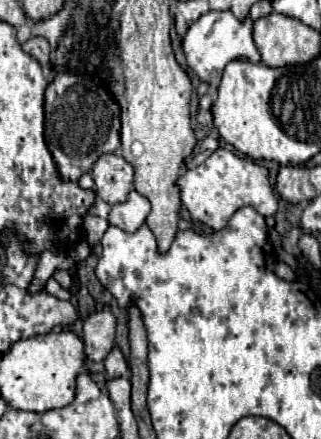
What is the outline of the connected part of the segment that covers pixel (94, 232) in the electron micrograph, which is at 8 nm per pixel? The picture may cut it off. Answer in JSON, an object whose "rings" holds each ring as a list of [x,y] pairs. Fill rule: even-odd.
{"rings":[[[90,212],[84,216],[84,230],[86,230],[86,238],[88,238],[90,246],[98,244],[100,236],[106,232],[106,228],[108,228],[108,222],[104,218],[94,216]]]}

